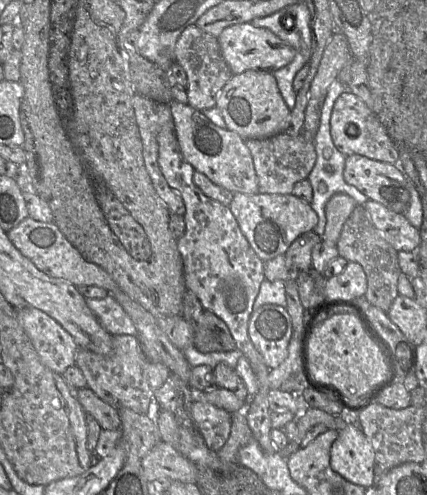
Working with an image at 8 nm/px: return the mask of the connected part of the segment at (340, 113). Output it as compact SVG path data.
M349 89L337 99L331 117L331 137L345 156L361 155L369 159L399 165L398 147L373 111Z

